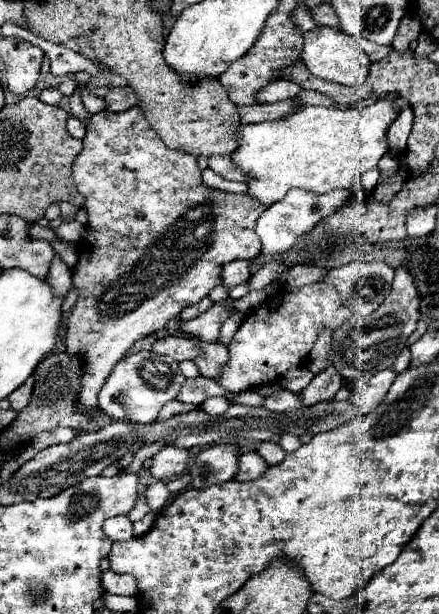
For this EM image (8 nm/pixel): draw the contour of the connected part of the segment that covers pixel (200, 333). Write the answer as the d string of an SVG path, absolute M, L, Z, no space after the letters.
M232 299L228 301L228 307L224 307L220 303L214 303L212 309L202 313L198 319L180 321L178 331L188 335L188 337L194 337L194 339L202 339L206 343L214 343L218 339L222 323L226 321L230 311L232 311Z

